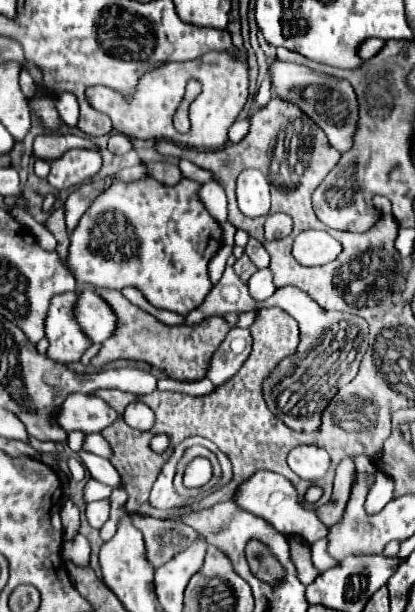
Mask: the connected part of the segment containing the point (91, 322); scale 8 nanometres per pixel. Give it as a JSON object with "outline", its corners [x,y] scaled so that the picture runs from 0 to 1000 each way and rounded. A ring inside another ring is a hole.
{"outline":[[[231,474],[198,477],[178,503],[178,513],[188,529],[222,552],[227,562],[260,556],[284,536],[284,520],[275,507],[255,497],[255,490],[246,490],[246,484]]]}

